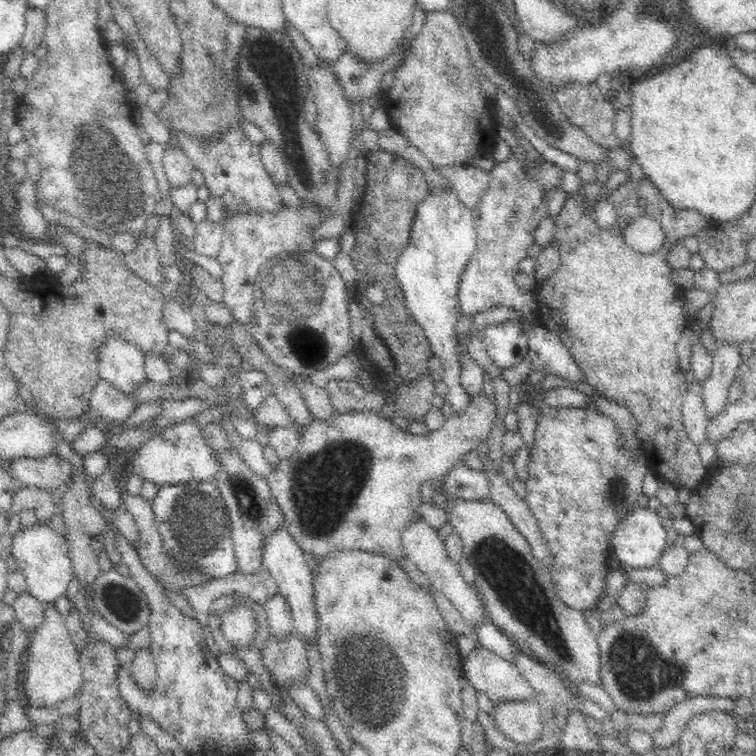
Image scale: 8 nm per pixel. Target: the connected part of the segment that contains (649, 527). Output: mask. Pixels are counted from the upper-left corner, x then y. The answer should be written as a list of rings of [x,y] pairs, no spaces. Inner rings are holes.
[[[634,508],[628,512],[624,522],[618,526],[616,536],[612,540],[614,555],[618,557],[622,568],[632,568],[632,570],[650,570],[658,565],[660,558],[664,556],[668,543],[668,533],[662,523],[662,517],[657,511],[647,508]]]

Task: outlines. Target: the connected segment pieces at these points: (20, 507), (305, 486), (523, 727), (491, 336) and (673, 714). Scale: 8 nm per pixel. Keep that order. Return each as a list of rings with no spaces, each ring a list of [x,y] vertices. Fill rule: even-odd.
[[[28,487],[17,490],[12,497],[11,512],[19,515],[24,510],[30,510],[36,515],[39,524],[48,523],[56,512],[50,493],[44,488]]]
[[[483,391],[477,392],[468,406],[468,410],[462,416],[451,414],[445,418],[444,426],[440,430],[436,430],[426,436],[415,435],[410,433],[404,425],[393,425],[388,418],[383,418],[379,413],[372,411],[353,412],[348,414],[332,414],[328,418],[320,420],[312,420],[308,426],[302,428],[296,452],[292,456],[285,459],[278,459],[272,466],[272,470],[265,480],[267,482],[270,494],[274,497],[277,505],[280,507],[283,514],[283,526],[285,531],[290,535],[295,544],[300,547],[300,550],[310,556],[316,562],[322,562],[324,558],[332,558],[332,554],[336,552],[344,552],[344,550],[364,550],[368,554],[377,554],[387,558],[390,562],[399,565],[400,560],[407,560],[406,553],[402,548],[402,534],[416,522],[423,520],[420,508],[424,506],[422,500],[422,486],[424,484],[433,484],[438,486],[440,482],[447,476],[447,473],[461,462],[461,458],[467,452],[470,452],[482,439],[486,439],[492,422],[495,420],[494,407],[488,401],[486,393]]]
[[[498,702],[487,713],[502,737],[530,746],[540,738],[540,706],[536,703]]]
[[[506,320],[486,328],[485,343],[488,358],[502,370],[518,366],[529,349],[528,331],[519,322]]]
[[[699,697],[685,701],[664,715],[664,722],[660,728],[650,732],[653,746],[656,749],[669,750],[679,742],[680,736],[686,728],[686,723],[698,714],[712,710],[733,712],[735,709],[736,699],[732,698]]]

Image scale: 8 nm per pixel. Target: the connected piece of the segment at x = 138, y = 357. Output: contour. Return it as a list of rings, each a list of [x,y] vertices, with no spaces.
[[[110,332],[97,348],[99,378],[128,394],[133,386],[145,382],[144,357],[136,345]]]

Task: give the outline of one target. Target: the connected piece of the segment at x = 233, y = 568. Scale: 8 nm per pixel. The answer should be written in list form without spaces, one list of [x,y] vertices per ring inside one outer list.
[[[192,482],[176,484],[176,486],[158,487],[158,496],[152,502],[154,516],[162,533],[162,541],[166,549],[186,567],[200,569],[212,577],[219,579],[237,572],[237,560],[233,549],[232,533],[229,516],[220,489],[213,482]]]

